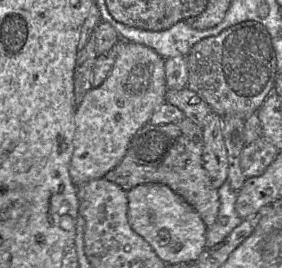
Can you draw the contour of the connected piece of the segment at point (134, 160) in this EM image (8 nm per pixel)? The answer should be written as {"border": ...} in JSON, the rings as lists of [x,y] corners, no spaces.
{"border":[[[184,118],[181,121],[163,125],[152,125],[148,122],[136,132],[123,159],[114,168],[114,183],[125,192],[142,184],[166,185],[191,205],[200,215],[206,227],[210,228],[217,220],[220,201],[218,190],[212,186],[208,173],[203,167],[202,154],[203,132],[191,120]]]}

